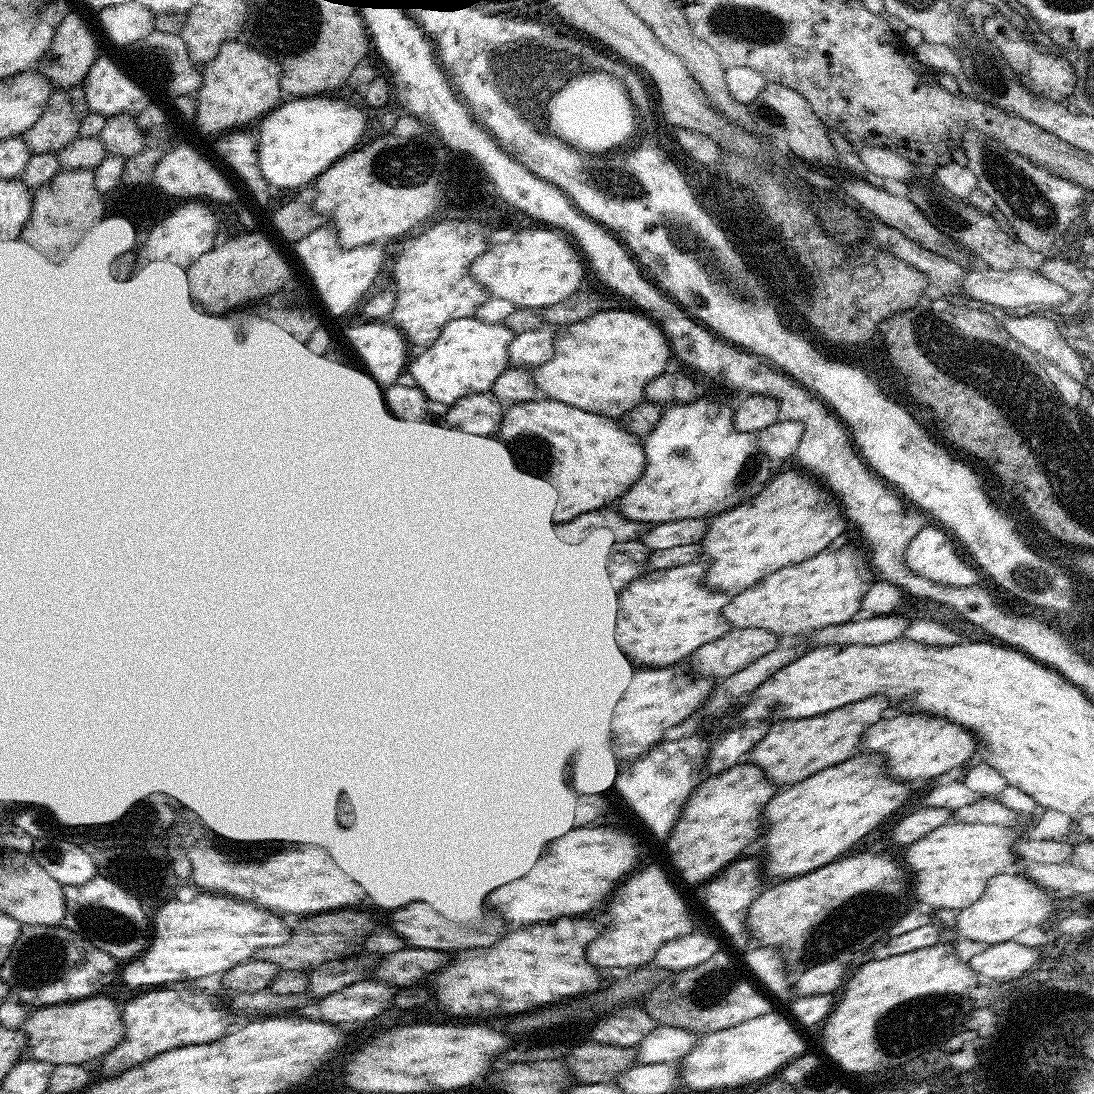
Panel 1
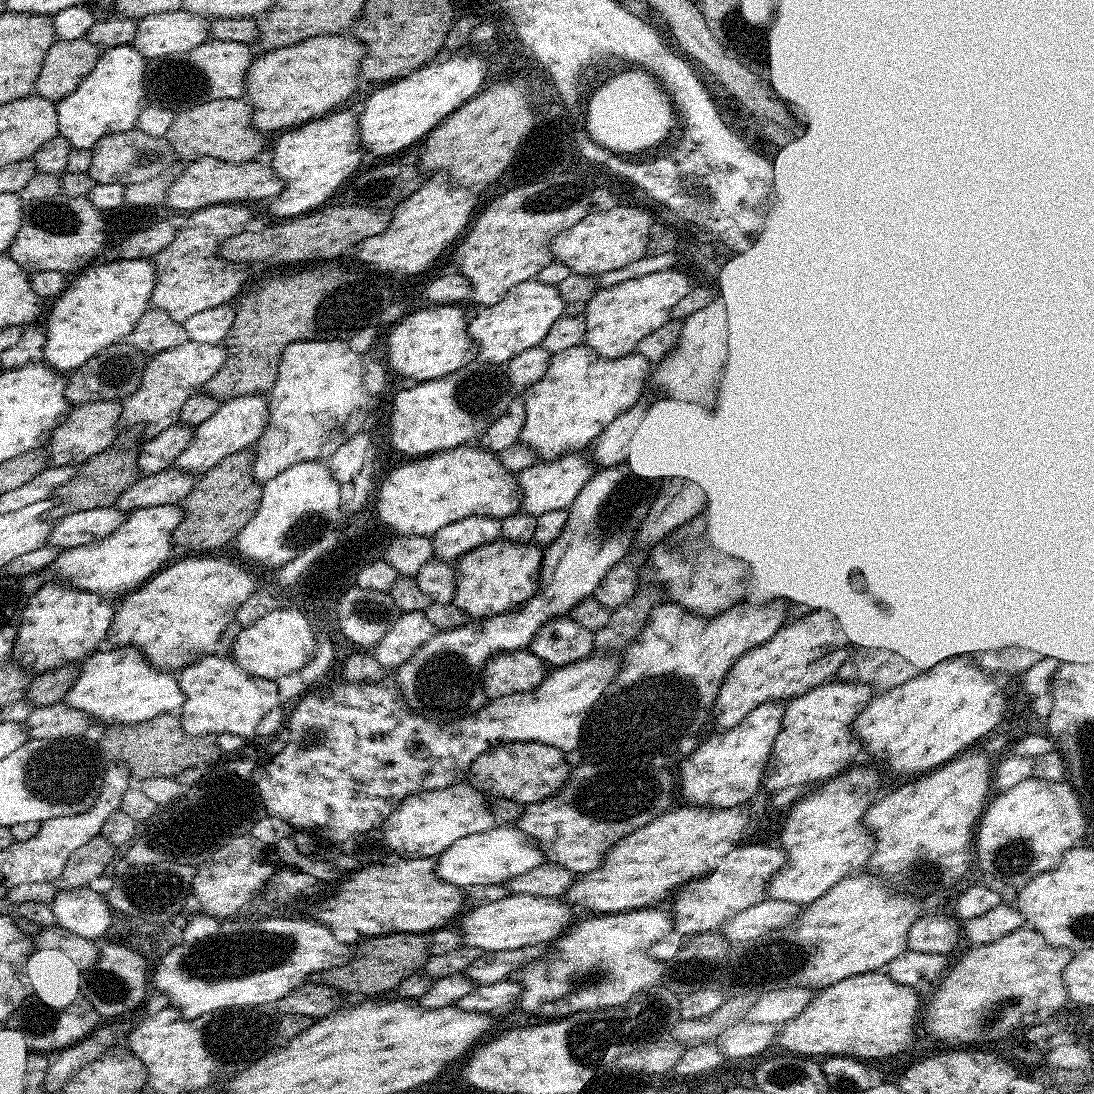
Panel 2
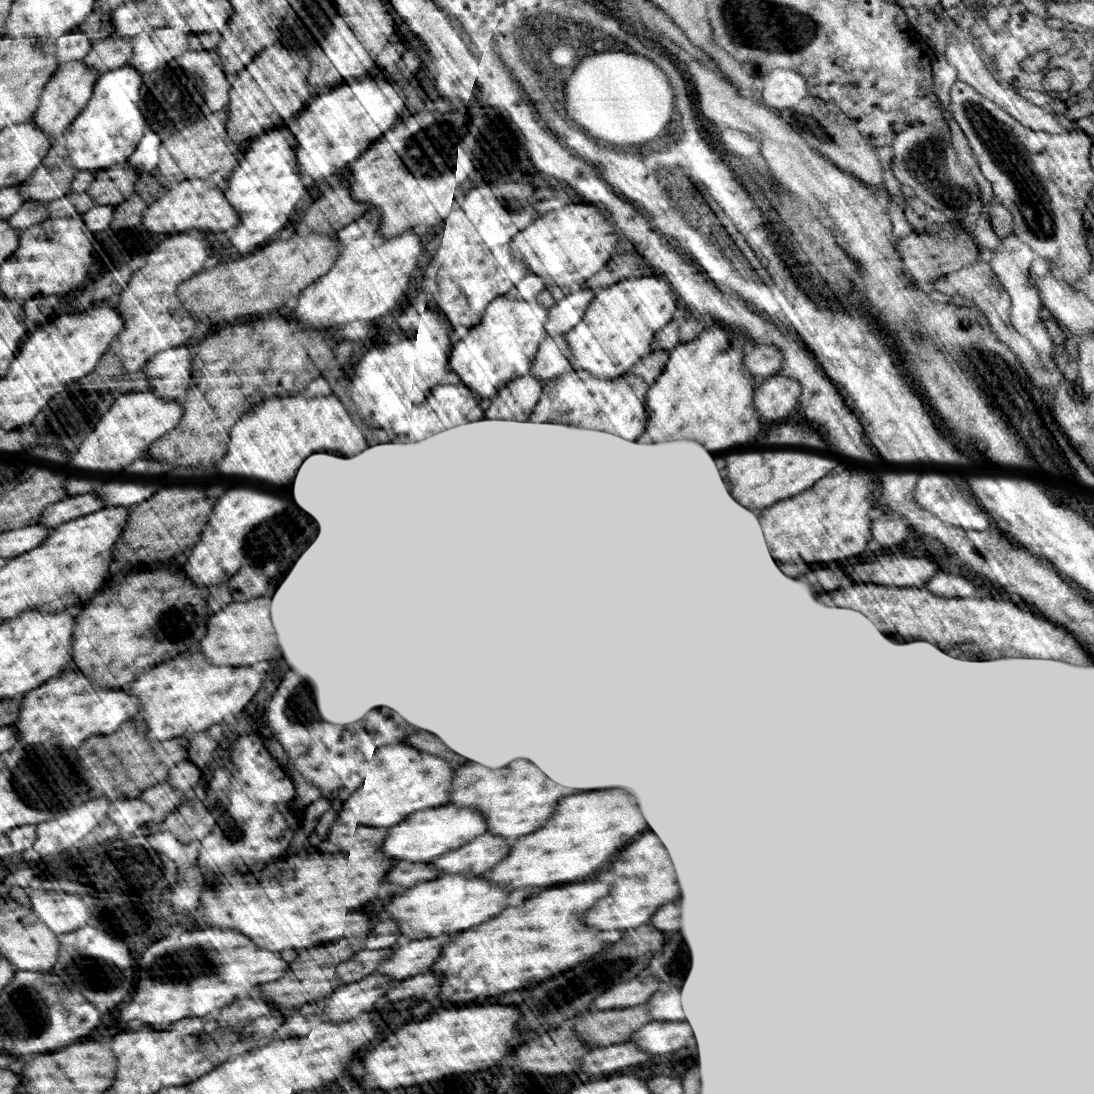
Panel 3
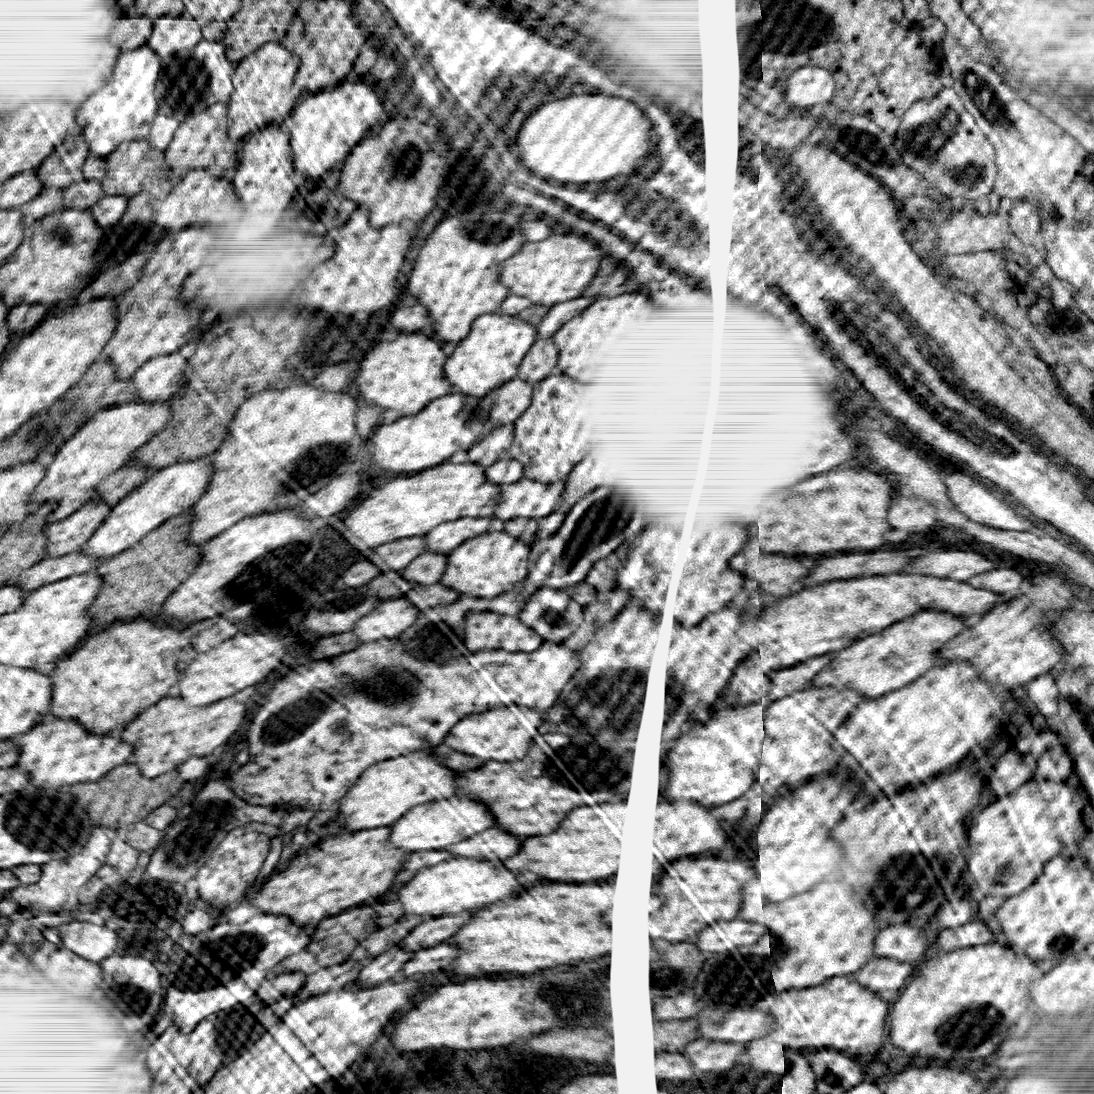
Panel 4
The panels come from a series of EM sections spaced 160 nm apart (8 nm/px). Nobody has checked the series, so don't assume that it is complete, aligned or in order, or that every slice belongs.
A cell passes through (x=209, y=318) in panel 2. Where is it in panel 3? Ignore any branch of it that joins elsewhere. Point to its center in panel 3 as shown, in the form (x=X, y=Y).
(x=170, y=372)

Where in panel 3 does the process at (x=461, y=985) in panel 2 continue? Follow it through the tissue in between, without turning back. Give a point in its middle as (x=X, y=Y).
(x=350, y=1001)

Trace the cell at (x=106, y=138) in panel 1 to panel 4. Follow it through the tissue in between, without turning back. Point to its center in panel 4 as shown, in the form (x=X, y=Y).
(x=131, y=169)

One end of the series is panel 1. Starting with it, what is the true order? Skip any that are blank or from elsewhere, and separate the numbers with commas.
1, 3, 4, 2

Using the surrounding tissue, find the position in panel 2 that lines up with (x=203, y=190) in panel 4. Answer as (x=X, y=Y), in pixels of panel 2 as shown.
(x=206, y=181)

